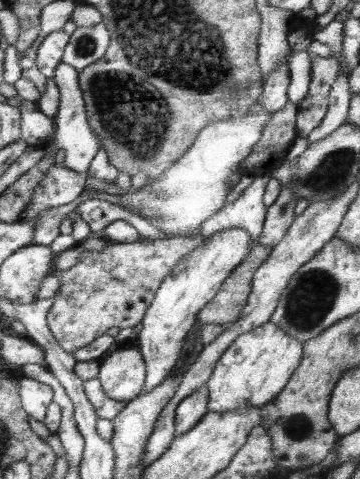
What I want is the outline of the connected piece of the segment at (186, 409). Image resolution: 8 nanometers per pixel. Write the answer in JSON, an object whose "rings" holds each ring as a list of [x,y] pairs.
{"rings":[[[208,385],[200,387],[193,395],[190,395],[178,409],[178,435],[183,435],[194,429],[198,423],[210,412],[211,390]]]}

